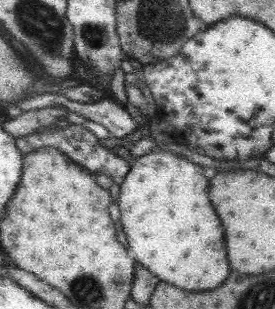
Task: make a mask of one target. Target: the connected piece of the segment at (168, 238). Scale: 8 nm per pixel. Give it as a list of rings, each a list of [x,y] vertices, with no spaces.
[[[154,149],[134,158],[119,184],[117,207],[135,261],[159,282],[187,292],[219,287],[227,273],[223,227],[207,199],[203,167],[169,150]]]

